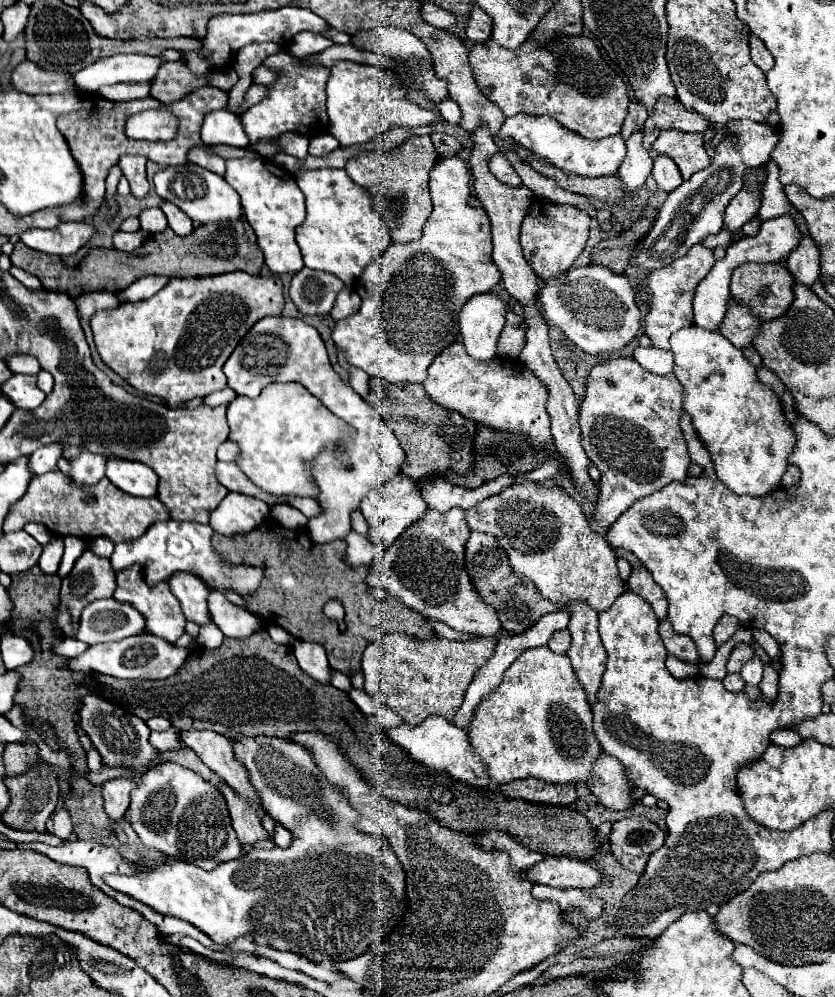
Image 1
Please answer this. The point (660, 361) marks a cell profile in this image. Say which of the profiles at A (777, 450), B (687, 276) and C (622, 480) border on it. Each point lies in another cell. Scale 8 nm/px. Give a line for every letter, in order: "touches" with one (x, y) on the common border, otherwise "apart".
A: touches (673, 361)
B: touches (660, 348)
C: touches (649, 370)

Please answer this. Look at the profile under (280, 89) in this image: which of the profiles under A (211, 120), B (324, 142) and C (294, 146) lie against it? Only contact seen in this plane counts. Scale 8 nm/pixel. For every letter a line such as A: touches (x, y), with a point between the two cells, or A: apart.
A: touches (244, 130)
B: touches (318, 134)
C: touches (294, 132)

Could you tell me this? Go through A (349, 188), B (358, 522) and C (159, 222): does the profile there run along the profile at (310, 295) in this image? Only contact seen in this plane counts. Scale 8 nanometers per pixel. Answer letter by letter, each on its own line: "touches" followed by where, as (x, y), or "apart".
A: touches (327, 272)
B: apart
C: apart

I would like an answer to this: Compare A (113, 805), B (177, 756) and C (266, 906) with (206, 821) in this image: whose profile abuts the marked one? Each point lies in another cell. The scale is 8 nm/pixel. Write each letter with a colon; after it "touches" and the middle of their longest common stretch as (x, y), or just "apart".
A: touches (130, 797)
B: touches (186, 767)
C: touches (195, 864)

